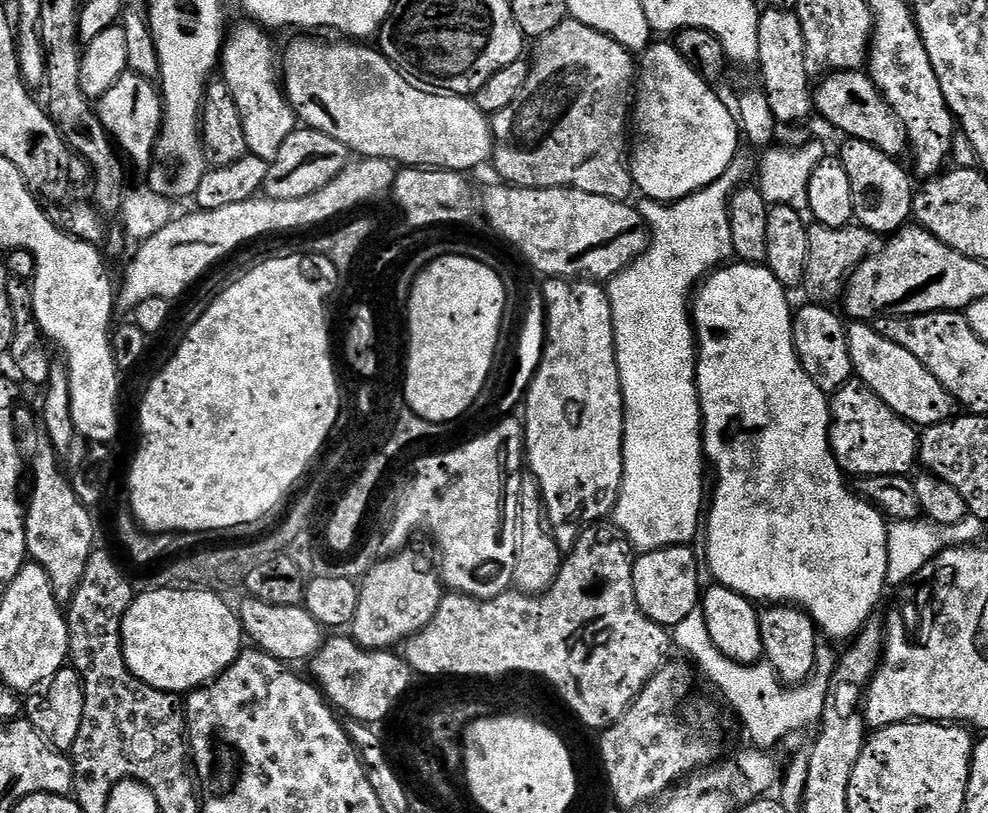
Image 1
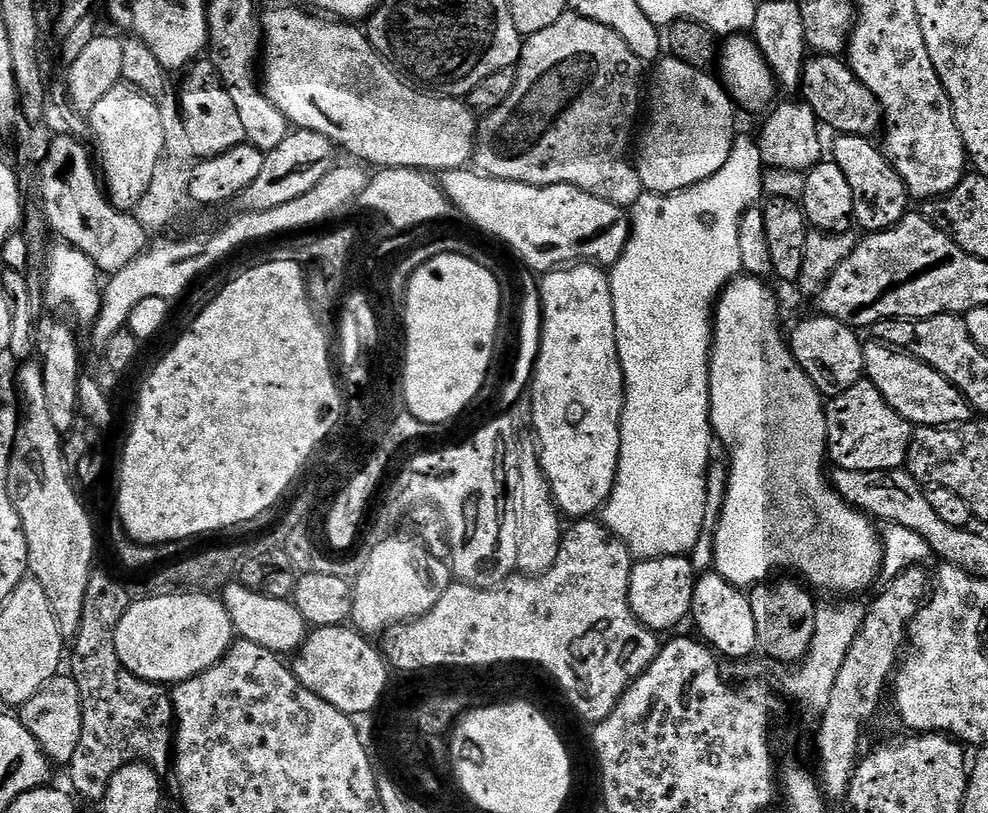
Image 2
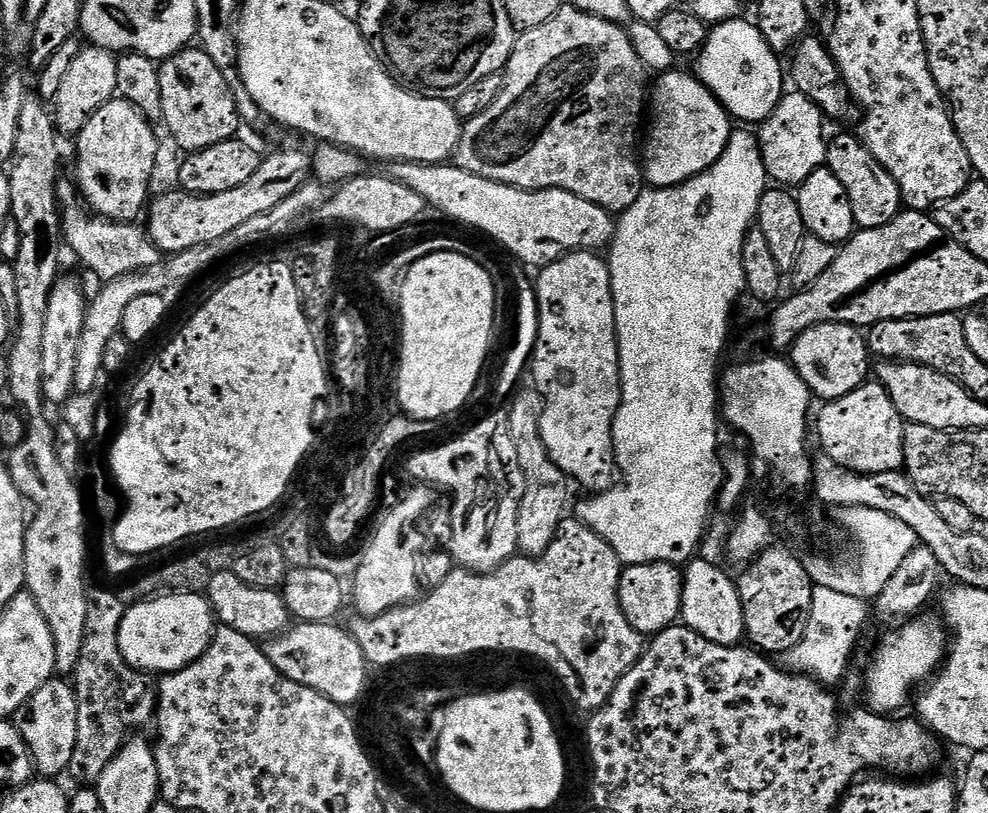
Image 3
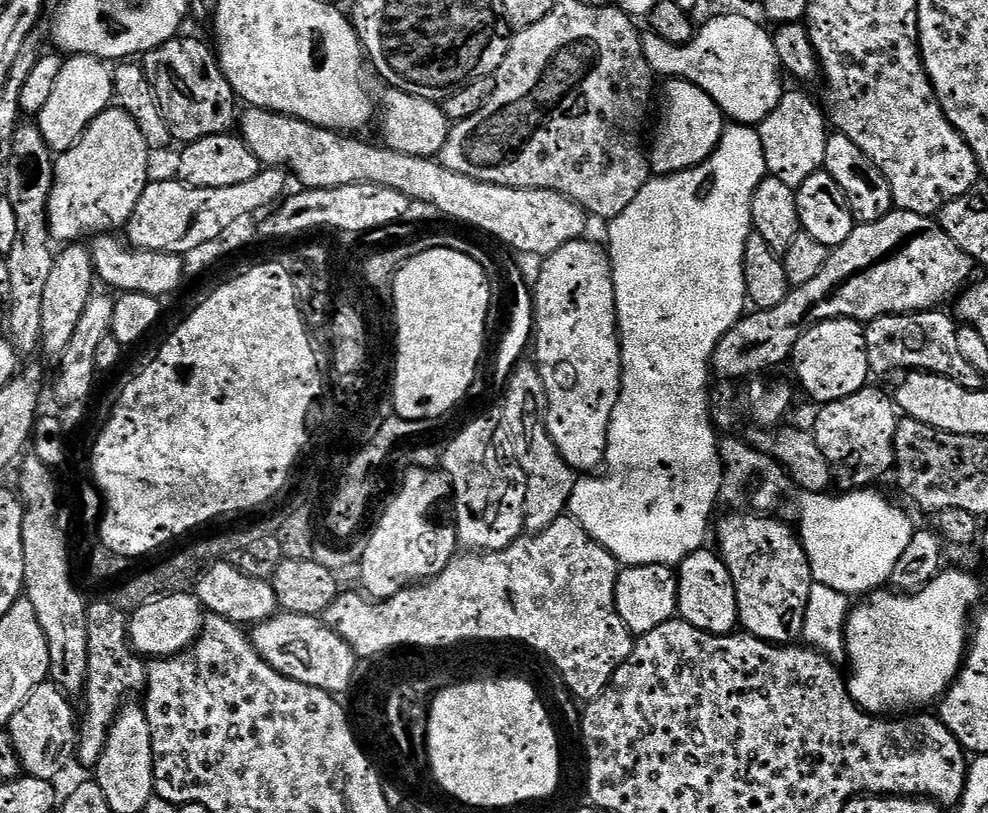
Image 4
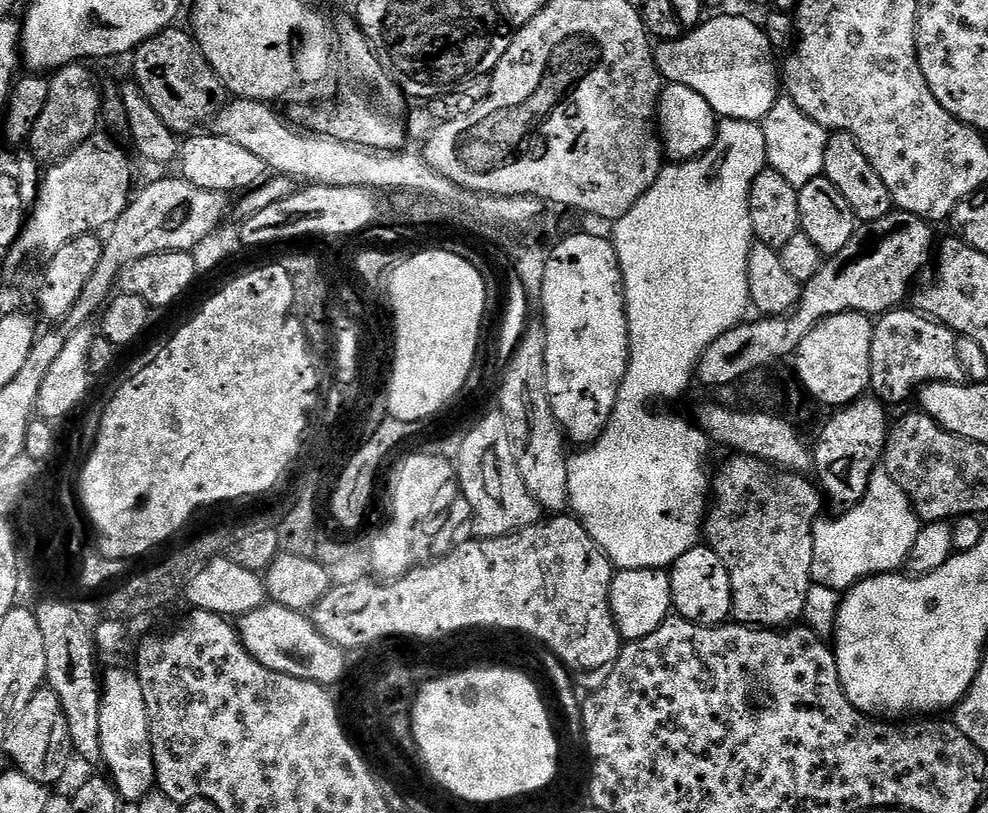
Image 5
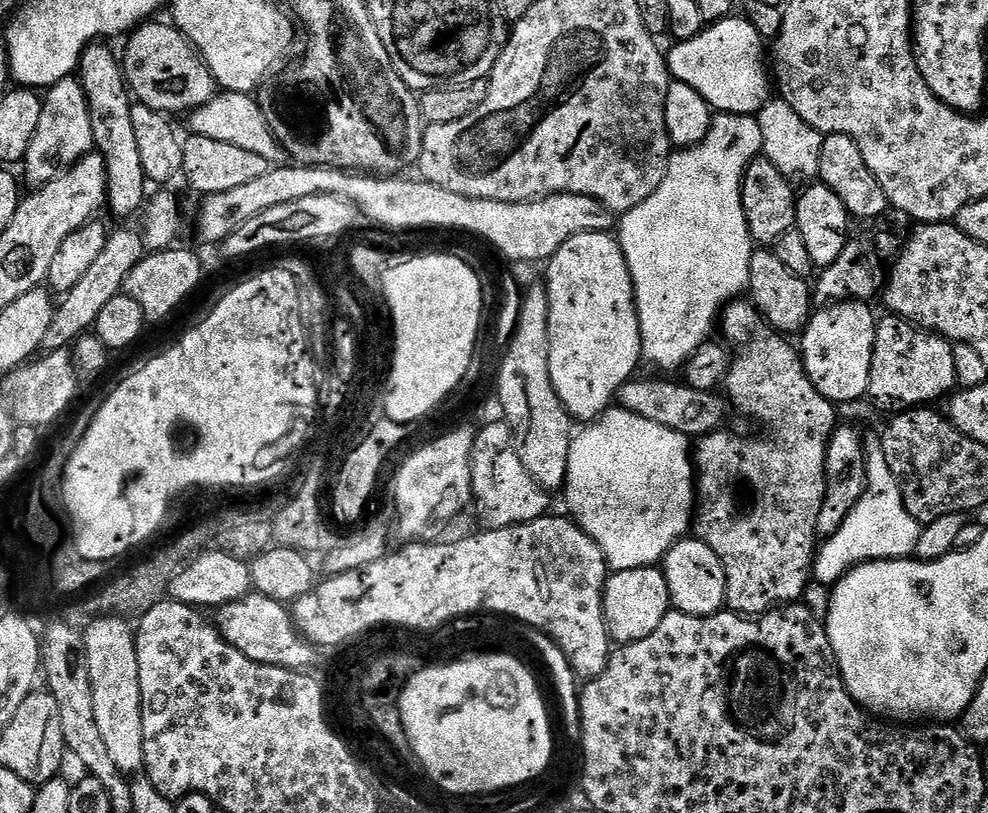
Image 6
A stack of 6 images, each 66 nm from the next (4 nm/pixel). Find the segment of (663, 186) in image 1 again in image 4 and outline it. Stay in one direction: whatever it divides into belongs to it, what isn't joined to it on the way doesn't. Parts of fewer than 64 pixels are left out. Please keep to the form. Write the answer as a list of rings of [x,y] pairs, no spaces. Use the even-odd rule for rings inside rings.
[[[669,79],[664,88],[664,105],[660,108],[660,129],[656,132],[656,141],[650,144],[650,168],[653,173],[668,176],[672,172],[681,172],[687,168],[698,166],[718,146],[726,127],[726,117],[720,107],[698,86],[685,80]]]

